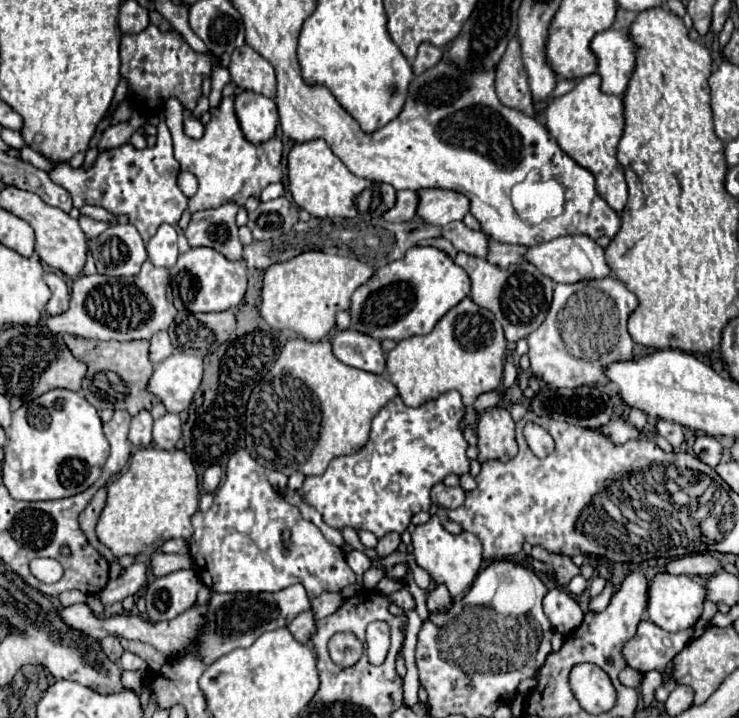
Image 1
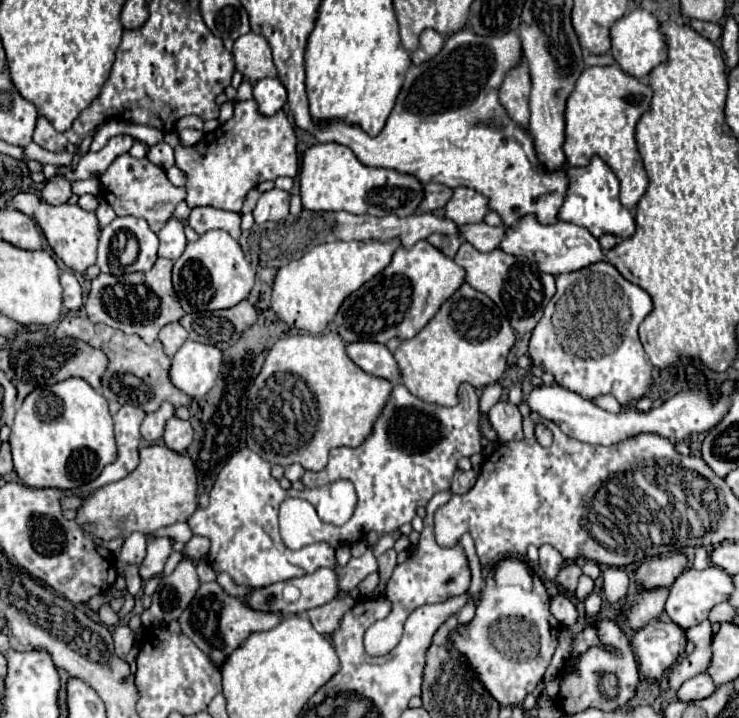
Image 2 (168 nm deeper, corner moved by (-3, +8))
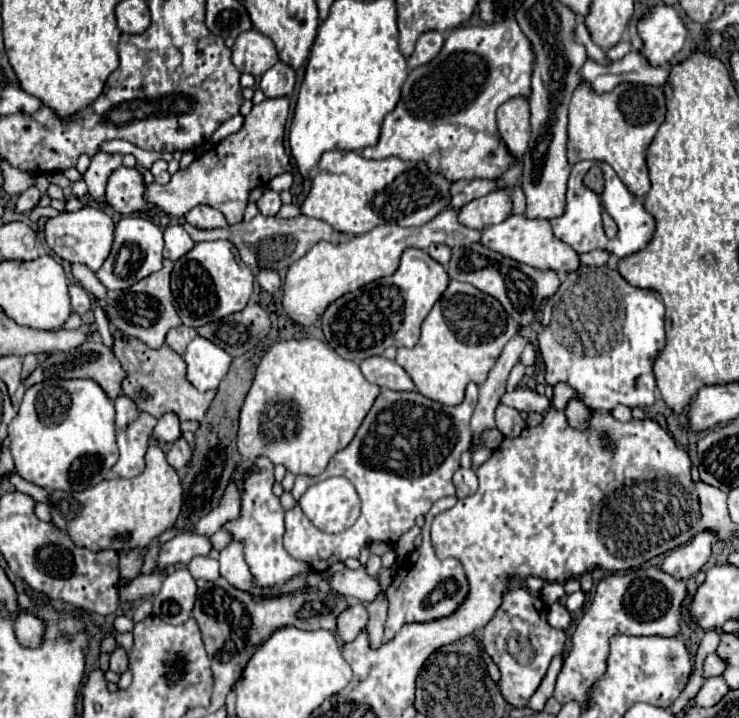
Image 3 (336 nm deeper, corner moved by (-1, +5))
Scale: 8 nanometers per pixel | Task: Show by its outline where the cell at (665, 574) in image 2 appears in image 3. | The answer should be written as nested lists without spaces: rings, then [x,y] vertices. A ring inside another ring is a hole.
[[[704,530],[702,534],[696,534],[690,542],[674,548],[666,560],[662,562],[662,570],[678,580],[688,580],[692,574],[702,570],[702,566],[708,562],[712,544],[718,540],[718,536],[712,530]]]

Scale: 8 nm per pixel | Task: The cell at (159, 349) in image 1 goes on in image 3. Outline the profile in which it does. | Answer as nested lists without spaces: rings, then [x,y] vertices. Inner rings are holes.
[[[176,326],[176,328],[172,328],[172,330],[168,332],[166,344],[168,344],[170,348],[174,348],[178,354],[184,354],[188,342],[190,342],[192,338],[196,338],[196,336],[198,336],[198,334],[196,334],[194,328],[188,328],[188,326]]]

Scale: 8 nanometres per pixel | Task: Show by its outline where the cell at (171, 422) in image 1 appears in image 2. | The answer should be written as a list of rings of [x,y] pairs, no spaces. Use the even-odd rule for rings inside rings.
[[[172,417],[168,419],[168,423],[164,425],[164,437],[166,445],[176,451],[176,453],[184,453],[188,449],[188,445],[192,443],[192,425],[190,421],[184,421],[180,417]]]

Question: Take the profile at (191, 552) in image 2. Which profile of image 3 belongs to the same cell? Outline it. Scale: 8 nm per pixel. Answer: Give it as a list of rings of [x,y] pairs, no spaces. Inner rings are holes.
[[[218,530],[216,534],[212,534],[212,536],[210,536],[210,540],[212,540],[212,546],[214,546],[216,550],[224,550],[224,548],[232,542],[232,538],[230,538],[230,532],[228,532],[228,530]]]

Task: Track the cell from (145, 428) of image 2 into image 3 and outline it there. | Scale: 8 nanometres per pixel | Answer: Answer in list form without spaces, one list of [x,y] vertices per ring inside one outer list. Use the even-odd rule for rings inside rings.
[[[174,412],[164,414],[164,416],[158,420],[158,424],[156,424],[154,432],[152,432],[152,438],[158,440],[160,444],[172,444],[172,442],[176,442],[180,436],[182,436],[180,420],[178,420],[178,416],[176,416]]]

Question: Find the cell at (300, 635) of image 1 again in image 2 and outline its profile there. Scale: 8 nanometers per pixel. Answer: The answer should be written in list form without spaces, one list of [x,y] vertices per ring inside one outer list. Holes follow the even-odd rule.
[[[336,597],[336,599],[332,599],[330,603],[326,603],[326,605],[322,605],[322,607],[310,609],[310,611],[306,613],[306,617],[308,617],[308,621],[312,623],[312,627],[314,627],[318,633],[330,635],[330,633],[338,627],[342,615],[344,615],[348,609],[352,609],[354,603],[356,603],[354,597]]]

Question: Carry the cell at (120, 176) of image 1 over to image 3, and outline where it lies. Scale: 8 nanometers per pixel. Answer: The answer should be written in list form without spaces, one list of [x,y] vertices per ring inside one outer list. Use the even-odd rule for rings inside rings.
[[[120,166],[110,176],[106,188],[106,200],[120,214],[136,214],[154,208],[144,198],[144,180],[136,168]]]

